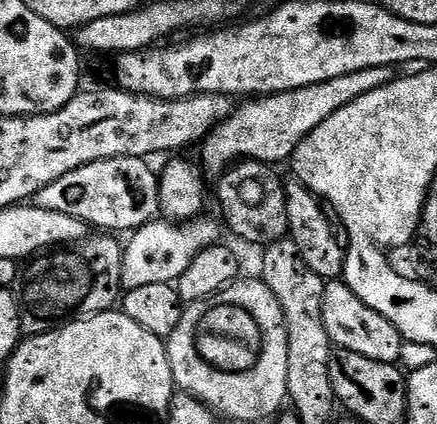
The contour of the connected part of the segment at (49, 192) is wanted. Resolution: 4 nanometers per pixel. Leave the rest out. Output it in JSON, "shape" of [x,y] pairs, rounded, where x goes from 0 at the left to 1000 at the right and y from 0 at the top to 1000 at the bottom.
{"shape":[[[268,370],[201,384],[94,446],[73,467],[76,481],[101,498],[156,507],[172,526],[188,528],[190,521],[233,540],[224,545],[249,545],[261,554],[286,540],[314,545],[364,509],[364,420],[334,387],[323,370]]]}

